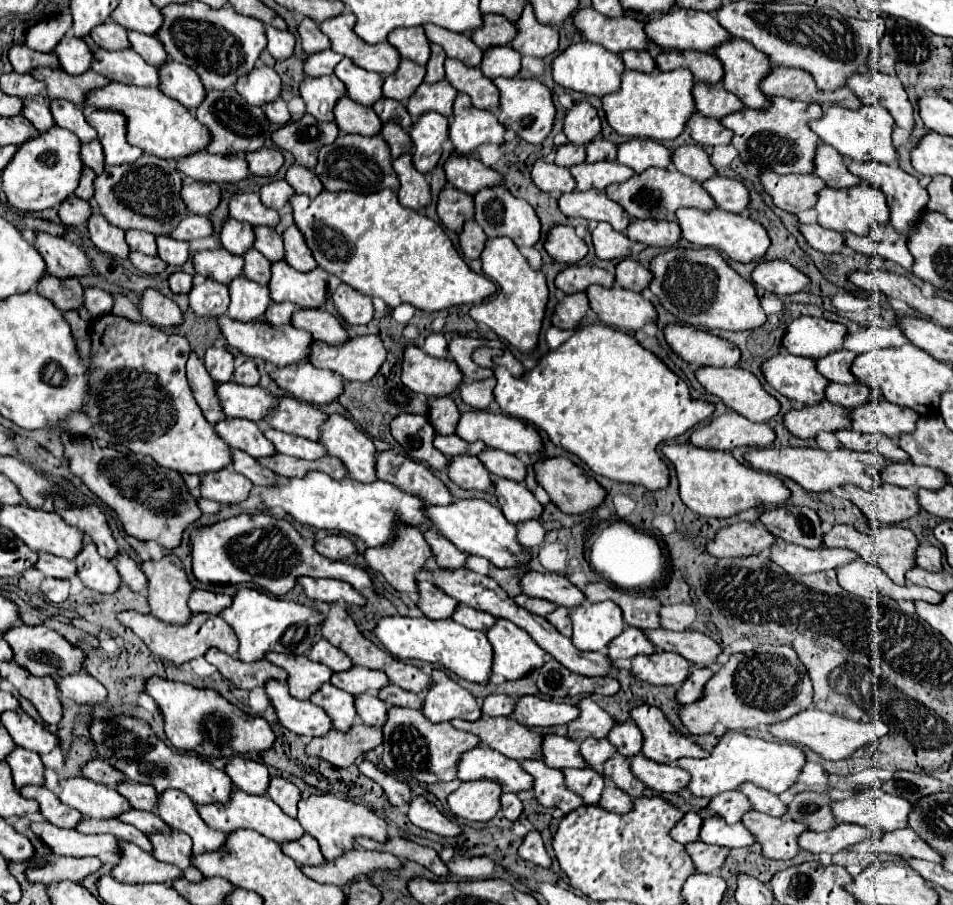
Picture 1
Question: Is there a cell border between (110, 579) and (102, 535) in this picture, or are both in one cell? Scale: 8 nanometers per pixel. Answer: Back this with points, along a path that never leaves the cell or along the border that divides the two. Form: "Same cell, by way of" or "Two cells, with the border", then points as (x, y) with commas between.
Two cells, with the border (87, 537), (90, 537), (94, 541), (94, 544), (96, 544), (100, 556), (103, 556), (104, 558), (113, 561)

